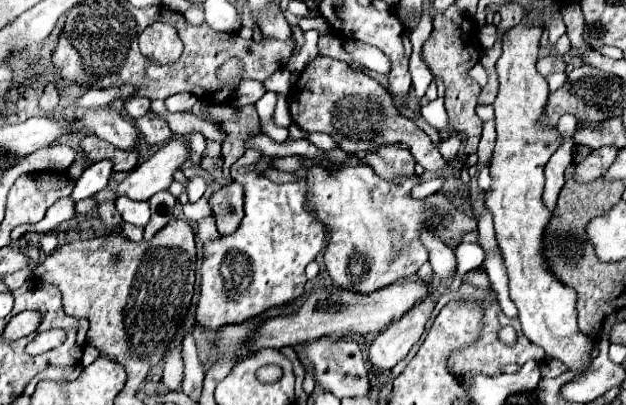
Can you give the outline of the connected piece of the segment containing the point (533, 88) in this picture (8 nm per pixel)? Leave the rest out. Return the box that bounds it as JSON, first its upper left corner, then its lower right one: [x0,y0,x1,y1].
[485,16,595,376]

